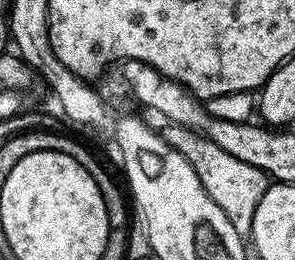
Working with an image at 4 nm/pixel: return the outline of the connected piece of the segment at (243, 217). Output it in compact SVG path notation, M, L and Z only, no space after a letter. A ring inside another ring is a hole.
M166 123L164 127L160 129L160 134L167 142L167 146L171 146L171 150L183 154L183 158L191 162L195 174L199 174L199 182L203 190L207 190L215 206L219 206L219 210L227 214L231 226L235 226L237 232L248 233L253 227L255 210L263 194L269 189L270 177L255 166L239 161L232 154L227 154L226 150L221 150L215 142L200 132L193 132L190 128L184 128L183 125L172 123Z

